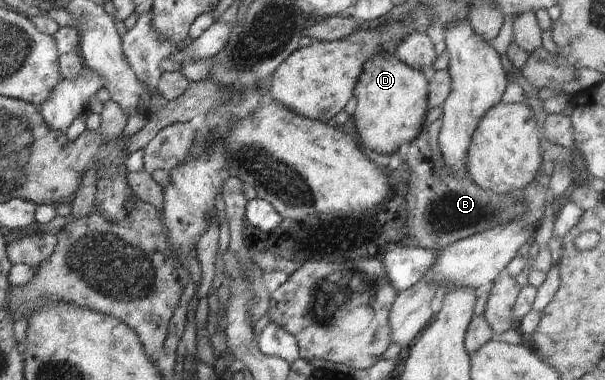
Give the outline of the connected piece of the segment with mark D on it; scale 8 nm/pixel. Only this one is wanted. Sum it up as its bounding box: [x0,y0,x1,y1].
[353,50,429,155]

